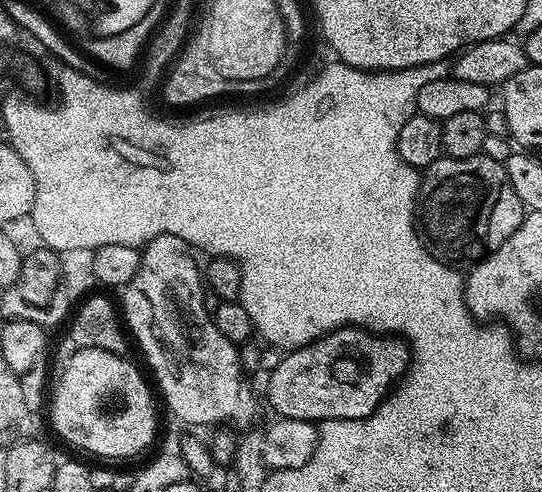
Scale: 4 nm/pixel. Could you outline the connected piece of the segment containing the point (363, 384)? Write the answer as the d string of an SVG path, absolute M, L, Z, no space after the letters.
M339 328L304 347L288 351L272 370L267 380L267 400L280 419L297 418L317 424L324 420L360 420L375 412L390 390L410 367L410 347L389 334L368 332L363 328Z

